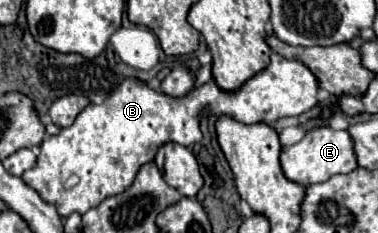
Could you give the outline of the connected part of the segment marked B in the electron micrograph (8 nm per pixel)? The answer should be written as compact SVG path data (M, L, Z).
M277 52L271 54L269 66L257 76L253 76L251 80L247 80L237 94L223 92L215 86L215 82L209 82L189 92L187 96L171 98L147 88L147 84L135 78L127 78L121 84L121 88L117 88L117 92L113 92L113 96L109 96L103 104L91 104L89 108L85 108L85 112L81 112L81 116L77 116L73 126L63 128L57 136L49 136L41 144L37 164L31 170L23 172L21 178L27 186L37 190L45 202L53 204L59 216L69 216L73 212L85 214L89 208L97 206L101 200L127 190L137 174L137 168L145 162L151 162L155 158L157 148L163 146L165 142L177 142L181 146L199 143L203 137L199 127L200 121L210 114L217 114L217 116L229 114L243 124L255 124L255 122L273 124L279 118L299 116L303 112L309 112L317 102L319 102L319 80L315 78L315 74L303 62L287 60Z

